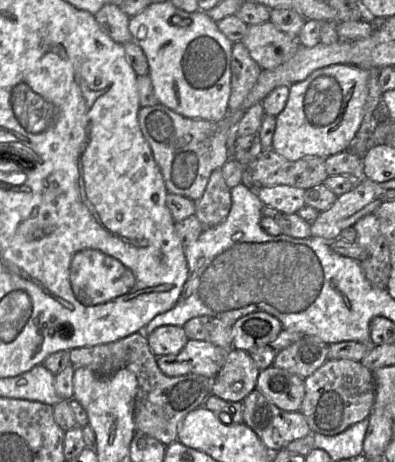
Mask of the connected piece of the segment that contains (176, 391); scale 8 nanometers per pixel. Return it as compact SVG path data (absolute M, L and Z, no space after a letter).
M137 332L120 340L69 351L70 364L75 368L88 368L99 377L109 377L120 369L128 369L137 378L138 387L134 403L135 433L140 432L157 439L165 446L178 438L178 426L194 409L203 406L210 393L213 379L198 374L169 377L157 365L146 334Z

